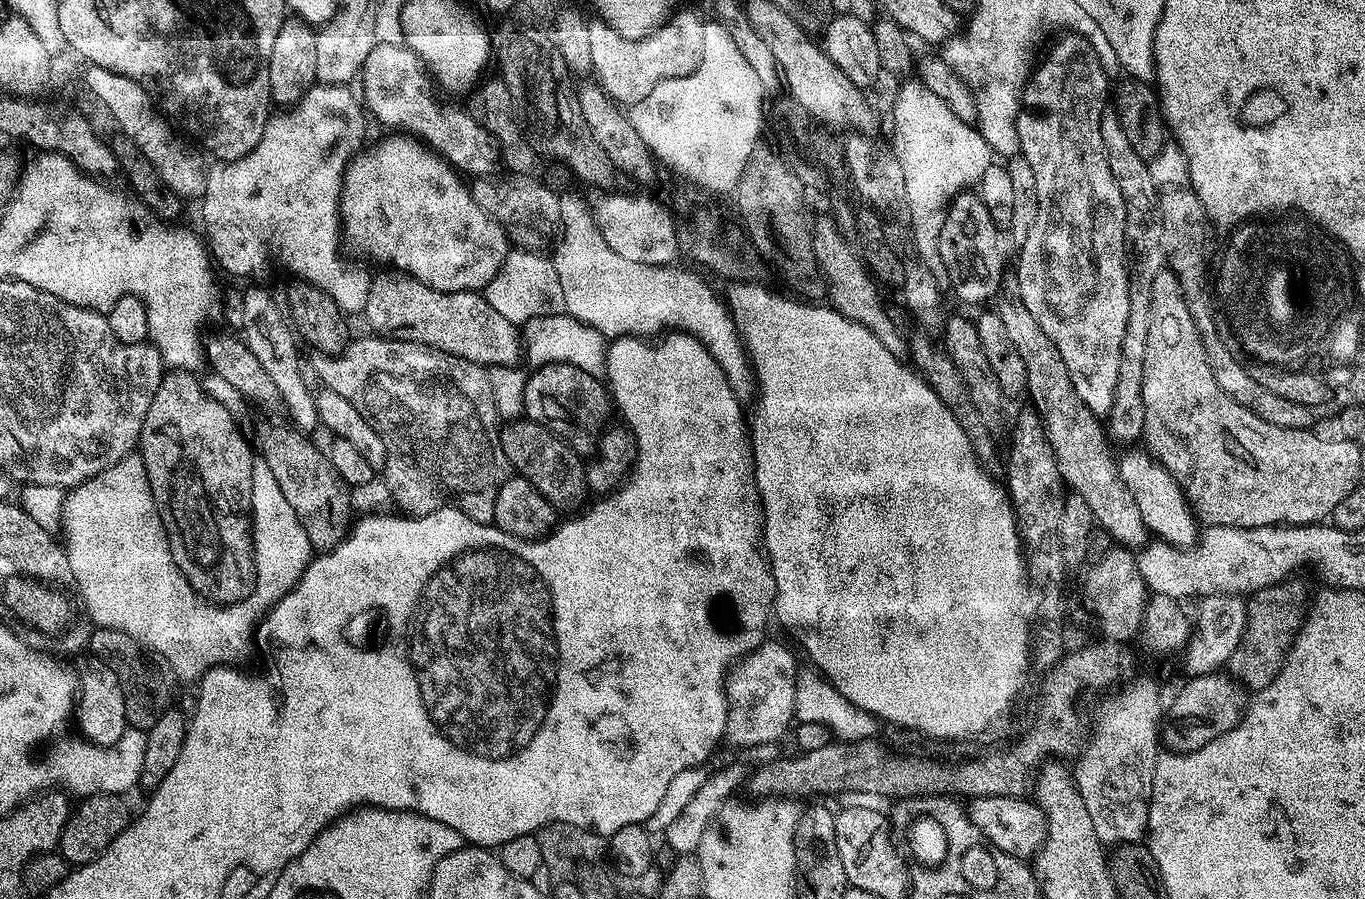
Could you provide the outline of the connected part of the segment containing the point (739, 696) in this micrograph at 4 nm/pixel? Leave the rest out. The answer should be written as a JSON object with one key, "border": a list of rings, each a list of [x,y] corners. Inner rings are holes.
{"border":[[[765,639],[728,668],[723,683],[728,720],[723,739],[740,748],[756,748],[776,740],[794,720],[794,690],[798,663],[784,644]]]}

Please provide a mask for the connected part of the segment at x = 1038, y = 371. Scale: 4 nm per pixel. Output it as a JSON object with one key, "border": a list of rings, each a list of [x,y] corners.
{"border":[[[1011,295],[999,297],[998,313],[1006,338],[1014,344],[1026,366],[1026,396],[1032,399],[1029,400],[1031,407],[1039,412],[1048,431],[1048,441],[1056,455],[1061,479],[1075,495],[1084,499],[1086,506],[1090,506],[1093,521],[1107,530],[1117,545],[1129,550],[1143,548],[1149,541],[1150,531],[1143,522],[1134,494],[1120,476],[1117,461],[1114,458],[1112,461],[1112,452],[1108,449],[1110,440],[1101,417],[1092,413],[1086,402],[1078,398],[1074,382],[1070,382],[1066,362],[1062,362],[1062,354],[1058,354],[1054,342],[1042,334],[1042,326],[1034,322],[1034,314],[1026,310],[1019,295]]]}

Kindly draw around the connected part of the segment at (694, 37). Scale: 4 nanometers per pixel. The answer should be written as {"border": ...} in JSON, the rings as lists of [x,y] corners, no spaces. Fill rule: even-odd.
{"border":[[[679,12],[658,31],[641,40],[627,40],[603,22],[597,22],[592,27],[591,39],[587,42],[591,57],[587,63],[596,71],[599,87],[611,100],[621,106],[637,104],[650,94],[650,90],[654,90],[654,86],[658,86],[658,82],[682,78],[698,70],[698,62],[702,62],[706,24],[692,12]]]}

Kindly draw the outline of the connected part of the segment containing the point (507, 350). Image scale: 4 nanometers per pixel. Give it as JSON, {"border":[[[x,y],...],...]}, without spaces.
{"border":[[[428,286],[423,287],[422,296],[433,308],[433,319],[437,321],[438,326],[433,326],[425,336],[419,337],[420,344],[428,345],[440,352],[449,353],[454,357],[476,363],[485,368],[492,366],[512,367],[521,363],[524,347],[519,325],[510,322],[505,316],[498,313],[484,298],[475,295],[472,290],[442,292],[433,290]]]}

